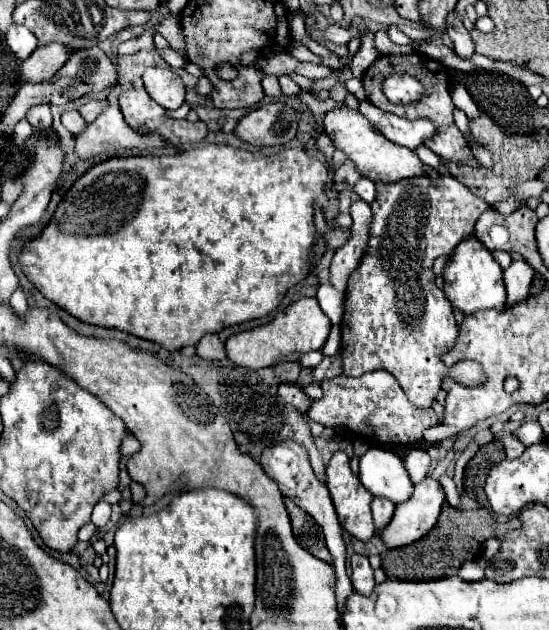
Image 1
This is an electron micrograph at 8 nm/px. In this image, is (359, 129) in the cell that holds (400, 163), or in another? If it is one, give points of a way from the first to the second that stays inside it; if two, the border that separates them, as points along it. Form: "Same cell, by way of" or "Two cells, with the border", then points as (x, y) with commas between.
Same cell, by way of (372, 151)

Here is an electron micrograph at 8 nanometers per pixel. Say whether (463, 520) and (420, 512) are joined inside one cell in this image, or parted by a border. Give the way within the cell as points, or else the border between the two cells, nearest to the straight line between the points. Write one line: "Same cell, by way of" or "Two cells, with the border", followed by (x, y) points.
Two cells, with the border (387, 550), (405, 547), (415, 543), (418, 539), (424, 538), (436, 526), (442, 505), (446, 501)

